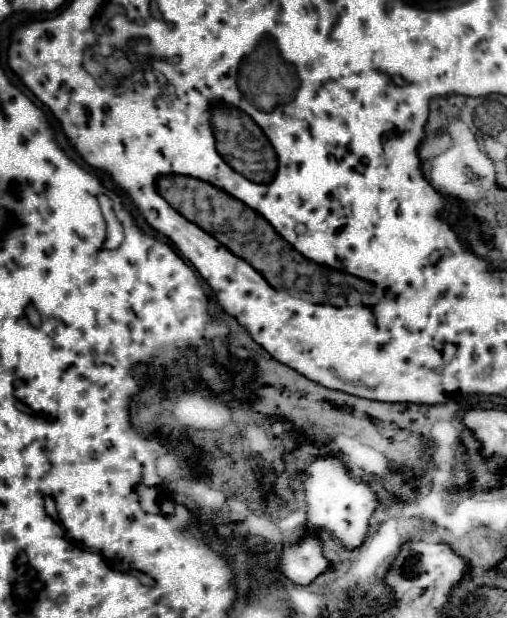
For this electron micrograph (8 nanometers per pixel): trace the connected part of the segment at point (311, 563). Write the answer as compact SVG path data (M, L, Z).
M305 538L295 546L285 546L279 560L279 568L285 576L297 584L309 584L317 574L327 570L327 560L321 554L317 538Z

